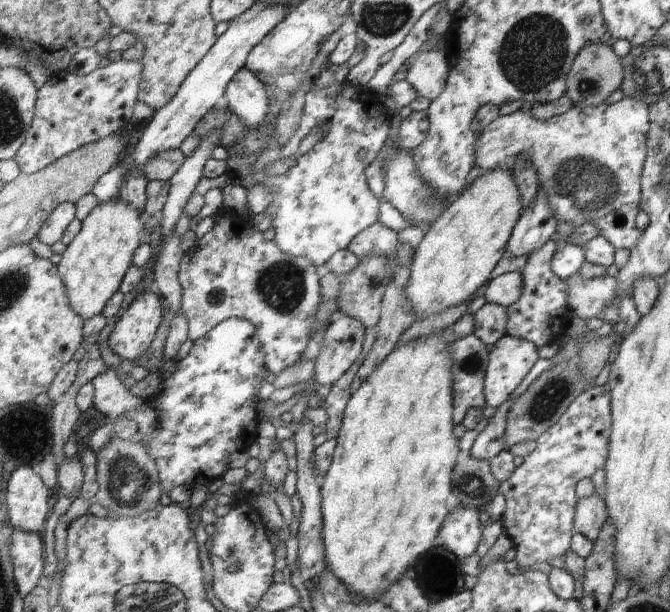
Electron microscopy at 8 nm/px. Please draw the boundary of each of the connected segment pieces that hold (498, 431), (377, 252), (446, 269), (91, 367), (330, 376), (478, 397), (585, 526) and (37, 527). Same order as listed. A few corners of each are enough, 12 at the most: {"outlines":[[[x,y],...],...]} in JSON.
{"outlines":[[[511,404],[499,406],[477,436],[471,456],[489,462],[505,450],[505,418]],[[377,222],[349,250],[357,258],[397,254],[397,232]],[[487,170],[417,246],[417,320],[487,284],[521,212],[513,170]],[[97,344],[89,346],[73,386],[53,404],[51,456],[63,446],[77,422],[79,390],[107,370]],[[345,316],[327,328],[313,380],[337,384],[361,356],[367,326]],[[453,342],[455,424],[487,408],[489,346]],[[603,498],[577,500],[575,534],[595,542],[607,522]],[[31,466],[9,474],[5,504],[17,530],[41,534],[49,488]]]}

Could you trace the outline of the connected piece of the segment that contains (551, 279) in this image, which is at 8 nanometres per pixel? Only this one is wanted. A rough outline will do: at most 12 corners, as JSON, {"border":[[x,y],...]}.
{"border":[[557,242],[527,256],[507,336],[561,340],[573,312],[551,270]]}

